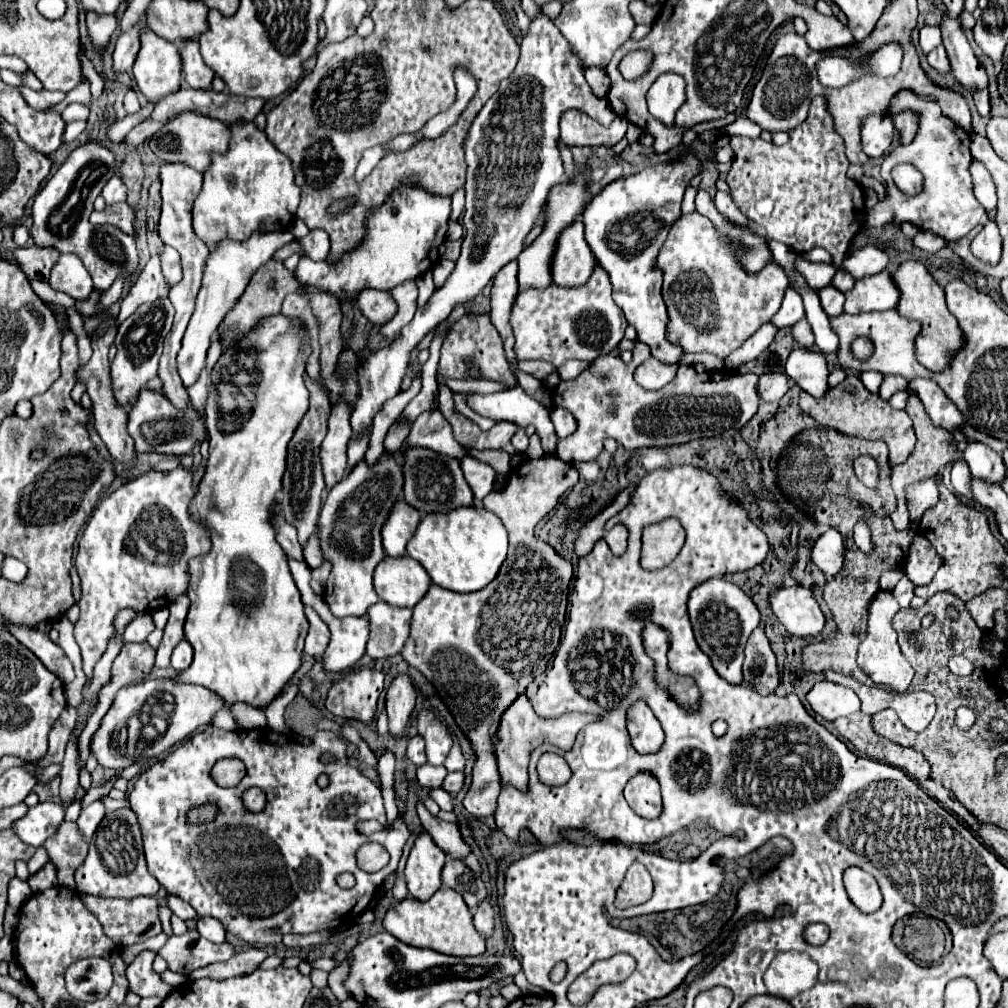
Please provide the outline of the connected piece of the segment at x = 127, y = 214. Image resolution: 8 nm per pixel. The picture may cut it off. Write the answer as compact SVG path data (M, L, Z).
M128 203L106 205L106 209L100 211L100 213L98 213L98 211L92 211L90 223L92 223L92 225L110 223L110 225L122 229L124 233L136 237L136 211L134 211Z

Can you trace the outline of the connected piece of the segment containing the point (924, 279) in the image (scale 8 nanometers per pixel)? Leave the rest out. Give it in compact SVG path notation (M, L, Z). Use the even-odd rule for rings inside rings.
M918 261L902 263L892 273L892 279L900 291L896 311L906 319L914 319L914 321L922 323L922 329L914 341L916 359L930 371L942 371L946 367L946 363L950 361L950 353L962 345L962 331L958 327L958 321L954 319L954 315L950 315L950 311L946 307L944 289L932 279L928 269Z

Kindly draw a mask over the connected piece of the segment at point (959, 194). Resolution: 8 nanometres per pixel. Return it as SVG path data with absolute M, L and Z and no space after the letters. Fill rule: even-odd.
M912 91L898 92L890 102L889 112L896 115L905 110L913 110L919 114L919 127L914 141L910 145L896 147L884 161L882 161L882 181L886 185L886 199L884 203L866 209L866 225L868 227L882 227L890 223L894 217L896 223L908 221L922 231L930 231L946 241L960 239L968 235L976 225L983 226L982 231L973 239L970 249L972 253L985 263L995 265L999 262L1002 253L1002 238L993 220L988 219L984 207L976 201L973 191L972 179L968 173L970 167L970 133L962 131L952 119L942 115L938 103L931 100L919 99ZM898 163L912 163L926 179L924 191L916 197L904 195L892 181L890 169Z

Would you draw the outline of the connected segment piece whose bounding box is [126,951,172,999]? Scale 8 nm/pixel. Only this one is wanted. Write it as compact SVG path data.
M142 951L126 971L126 977L130 981L130 991L138 993L140 997L150 997L156 995L160 999L166 999L172 991L170 985L164 985L160 981L160 975L152 971L152 961L156 953L154 951Z

